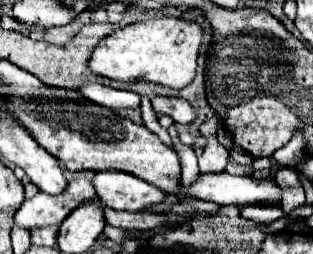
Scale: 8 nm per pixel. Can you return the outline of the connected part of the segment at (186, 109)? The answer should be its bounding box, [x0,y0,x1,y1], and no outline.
[151,96,197,124]

